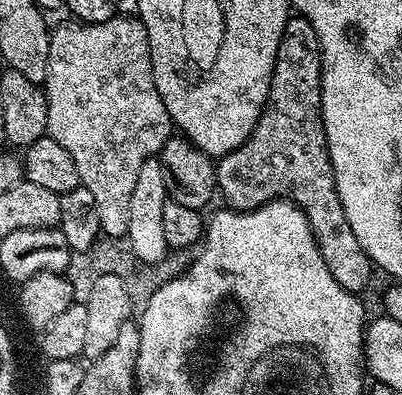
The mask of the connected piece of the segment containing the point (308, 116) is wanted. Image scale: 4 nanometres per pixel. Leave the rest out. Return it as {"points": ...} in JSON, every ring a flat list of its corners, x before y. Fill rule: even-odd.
{"points":[[290,16,287,20,287,24,283,28,283,36,279,40,279,48,275,56,275,68,271,76,271,88,269,89,263,112,259,116,259,120,255,124,255,128,248,140,238,150,223,156,216,163,216,189,219,191,219,198,221,196,222,200,225,201,222,203,230,210,254,210,263,204,278,200,292,202,294,206,297,206,307,216,307,220,311,224,311,232,315,236,315,244,319,248,319,256,323,256,323,264,327,264,327,272,331,272,331,276,335,276,335,281,339,283,339,288,343,288,347,292,358,296,364,295,365,285,368,284,369,277,375,274,375,267,373,261,363,252,359,240,355,240,355,232,351,232,351,224,347,224,345,213,343,212,343,204,339,200,339,192,335,188,333,165,331,164,331,156,327,148,327,136,325,135,323,116,321,115,321,49,319,48,319,36,315,36,315,28,311,28,311,24,305,18]]}

